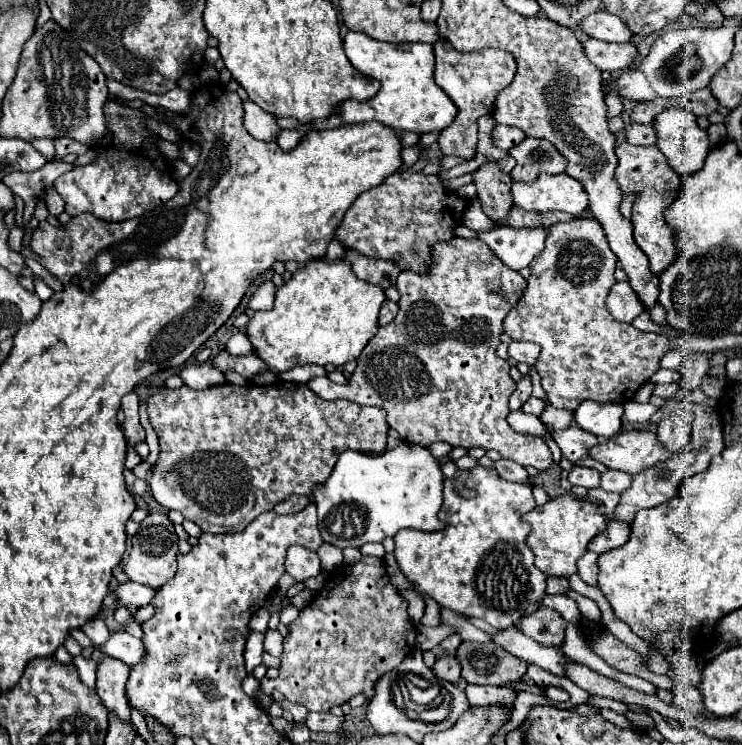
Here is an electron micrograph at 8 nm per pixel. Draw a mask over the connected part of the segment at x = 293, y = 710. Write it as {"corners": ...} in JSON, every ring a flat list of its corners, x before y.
{"corners":[[283,699,283,701,279,701,279,705,283,707,283,711,289,711,291,715,293,715,293,719,295,719,295,723,303,723,303,719,305,719,305,715,307,715,307,709,303,709,303,705,299,705,299,703,291,703,291,701,287,701,287,699]]}

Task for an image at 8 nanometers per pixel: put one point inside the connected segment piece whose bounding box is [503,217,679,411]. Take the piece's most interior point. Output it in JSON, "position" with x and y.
{"position":[587,354]}

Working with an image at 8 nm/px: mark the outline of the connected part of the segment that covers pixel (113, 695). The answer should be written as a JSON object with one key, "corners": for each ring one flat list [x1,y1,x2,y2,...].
{"corners":[[101,649,93,651,93,661,97,663,97,695,109,713,123,717,123,721,131,721,131,707,125,695,125,685,131,667,119,659,111,659,101,653]]}

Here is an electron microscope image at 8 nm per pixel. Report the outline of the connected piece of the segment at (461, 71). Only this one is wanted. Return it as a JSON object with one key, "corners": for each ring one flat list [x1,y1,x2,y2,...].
{"corners":[[447,41,435,43,435,83,451,97,457,107,455,121,439,135,439,147,443,155,459,159,473,159,477,149,477,119,491,113,493,101,501,89,505,89,515,75,515,61,511,53,503,49,485,49,473,53,459,53]]}

